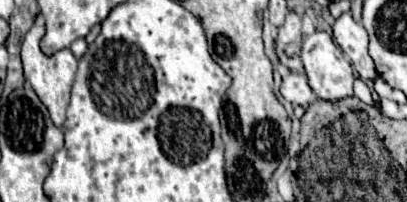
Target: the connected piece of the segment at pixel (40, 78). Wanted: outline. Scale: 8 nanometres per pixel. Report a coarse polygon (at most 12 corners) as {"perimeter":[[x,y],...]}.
{"perimeter":[[35,23],[23,39],[23,75],[51,113],[65,121],[77,59],[69,49],[47,57]]}

